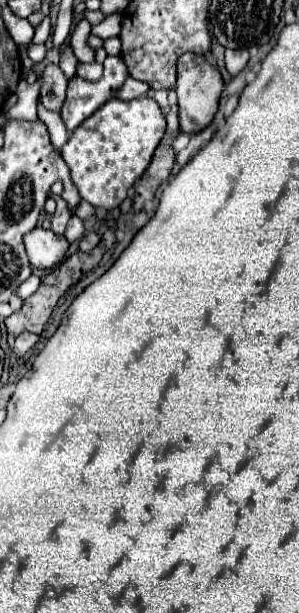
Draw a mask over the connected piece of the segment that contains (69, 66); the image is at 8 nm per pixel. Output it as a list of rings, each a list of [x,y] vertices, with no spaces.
[[[65,48],[65,52],[63,52],[63,56],[61,56],[61,70],[65,72],[65,76],[67,78],[71,78],[71,76],[75,76],[75,66],[77,66],[77,60],[75,60],[75,56],[73,56],[73,50],[71,48]]]

